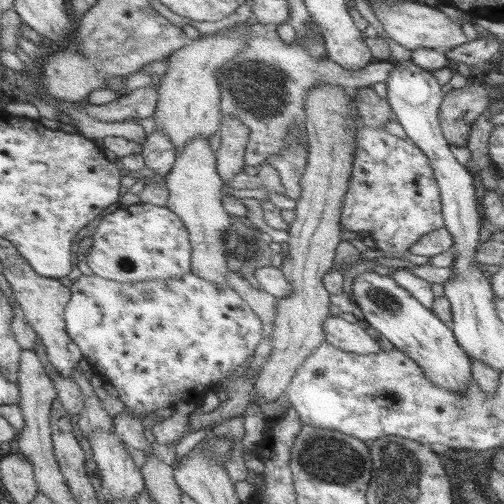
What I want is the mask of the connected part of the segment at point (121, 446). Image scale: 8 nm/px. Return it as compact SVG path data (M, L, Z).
M92 431L89 442L103 492L109 500L130 498L145 490L142 471L133 461L127 445L113 431Z

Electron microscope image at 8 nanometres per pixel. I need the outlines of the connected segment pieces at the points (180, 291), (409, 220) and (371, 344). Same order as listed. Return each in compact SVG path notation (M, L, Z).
M190 272L182 278L168 279L166 281L148 281L146 283L122 284L112 280L102 279L98 276L82 275L72 284L71 297L65 306L64 320L69 337L78 345L84 357L88 358L92 366L92 372L98 374L105 382L111 383L112 388L118 391L118 397L126 406L126 410L141 418L154 417L167 412L169 407L178 403L188 403L195 406L203 402L205 395L214 390L221 378L231 375L238 366L246 361L255 352L256 346L261 341L262 321L258 319L252 309L247 305L234 289L231 287L220 287L216 283L210 283Z
M362 127L355 132L356 151L348 192L344 198L341 229L367 232L376 242L376 250L386 256L406 256L409 248L429 232L444 226L439 188L428 158L408 139L392 136L386 129Z
M330 315L324 319L325 341L346 352L370 354L381 350L376 339L372 339L367 329L357 323L350 323L341 317Z

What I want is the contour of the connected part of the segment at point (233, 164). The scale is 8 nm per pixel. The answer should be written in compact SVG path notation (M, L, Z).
M226 115L217 136L220 138L220 148L215 152L216 172L227 184L236 174L244 172L250 130L240 119Z

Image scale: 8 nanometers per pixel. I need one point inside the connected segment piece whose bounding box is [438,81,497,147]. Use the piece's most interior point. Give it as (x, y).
(459, 109)

